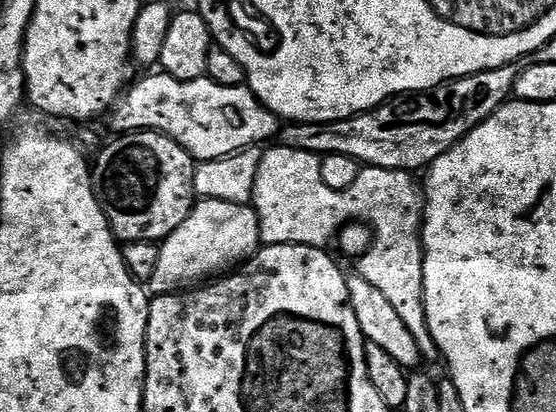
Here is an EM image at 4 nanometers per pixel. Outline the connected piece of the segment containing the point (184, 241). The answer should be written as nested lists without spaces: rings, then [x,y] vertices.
[[[200,199],[192,212],[160,243],[158,266],[154,277],[146,284],[153,296],[175,295],[195,288],[205,281],[215,280],[252,258],[262,244],[259,235],[259,218],[252,205]]]

